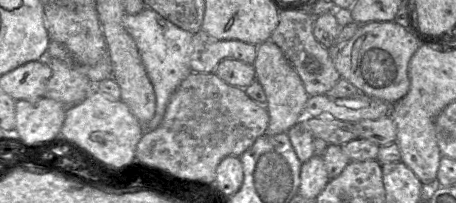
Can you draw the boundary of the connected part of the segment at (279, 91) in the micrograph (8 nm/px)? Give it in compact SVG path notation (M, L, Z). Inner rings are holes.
M267 40L257 47L257 57L253 64L256 80L261 84L267 98L269 125L266 133L276 135L286 133L304 117L304 109L309 98L304 84L282 50Z

